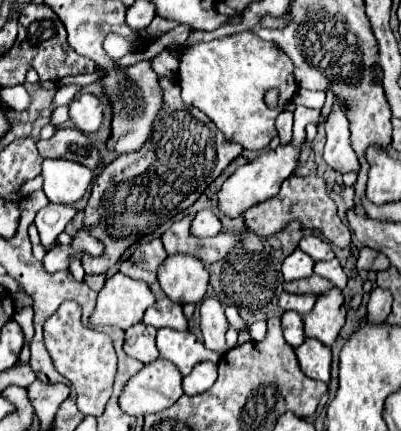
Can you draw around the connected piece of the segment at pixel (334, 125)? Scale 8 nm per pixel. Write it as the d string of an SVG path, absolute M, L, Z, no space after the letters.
M335 100L333 112L329 114L325 122L327 132L327 144L325 144L325 162L339 174L345 172L359 172L359 160L355 150L349 144L349 120L343 114L341 102Z

